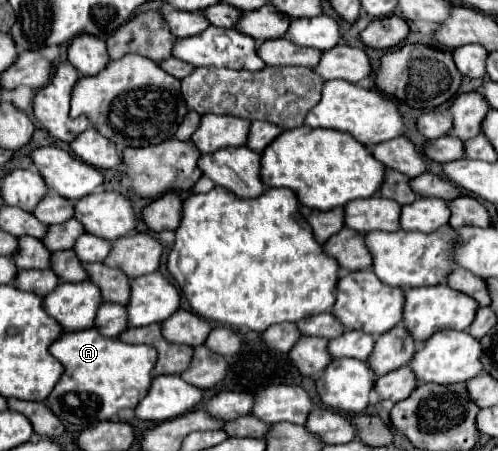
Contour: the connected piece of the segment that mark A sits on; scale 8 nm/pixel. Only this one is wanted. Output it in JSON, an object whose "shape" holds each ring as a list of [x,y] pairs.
{"shape":[[[97,328],[63,334],[57,342],[51,344],[49,352],[65,366],[65,374],[61,376],[59,384],[53,388],[45,404],[63,420],[77,428],[89,428],[89,424],[99,424],[105,420],[115,418],[125,408],[135,408],[145,392],[149,392],[153,380],[153,362],[157,362],[157,350],[145,344],[127,344],[119,338],[105,338],[99,334]]]}

